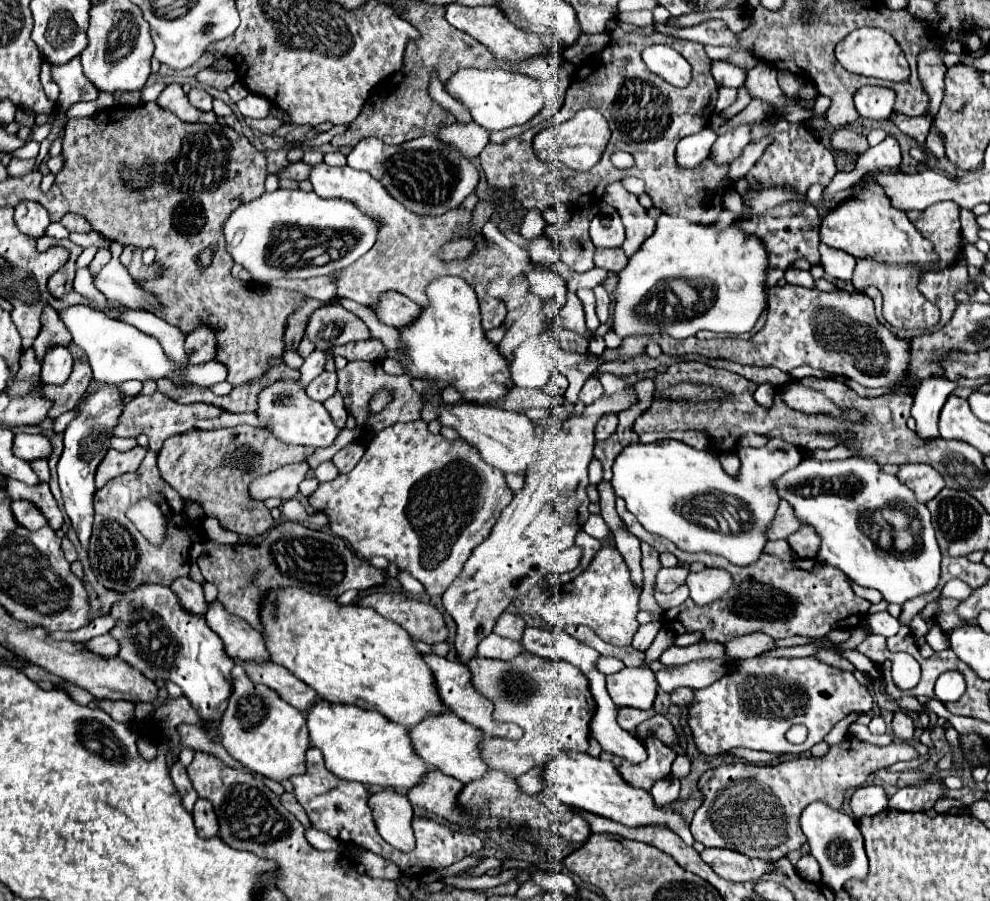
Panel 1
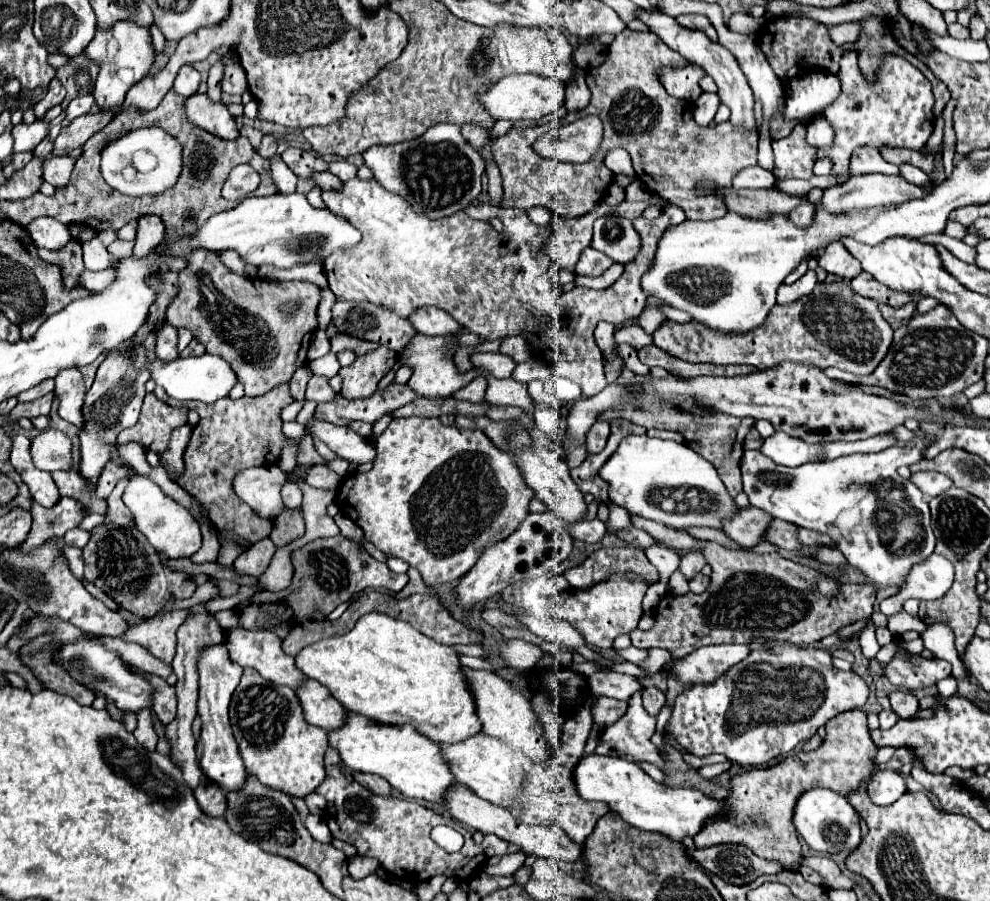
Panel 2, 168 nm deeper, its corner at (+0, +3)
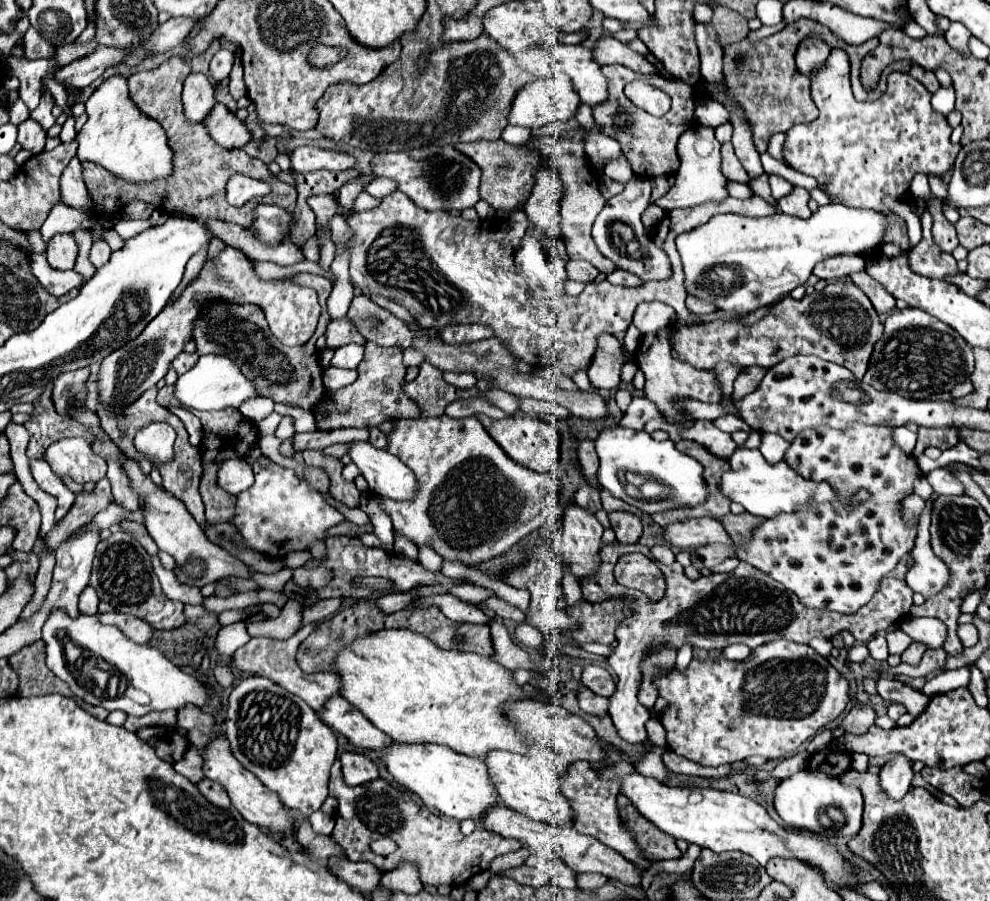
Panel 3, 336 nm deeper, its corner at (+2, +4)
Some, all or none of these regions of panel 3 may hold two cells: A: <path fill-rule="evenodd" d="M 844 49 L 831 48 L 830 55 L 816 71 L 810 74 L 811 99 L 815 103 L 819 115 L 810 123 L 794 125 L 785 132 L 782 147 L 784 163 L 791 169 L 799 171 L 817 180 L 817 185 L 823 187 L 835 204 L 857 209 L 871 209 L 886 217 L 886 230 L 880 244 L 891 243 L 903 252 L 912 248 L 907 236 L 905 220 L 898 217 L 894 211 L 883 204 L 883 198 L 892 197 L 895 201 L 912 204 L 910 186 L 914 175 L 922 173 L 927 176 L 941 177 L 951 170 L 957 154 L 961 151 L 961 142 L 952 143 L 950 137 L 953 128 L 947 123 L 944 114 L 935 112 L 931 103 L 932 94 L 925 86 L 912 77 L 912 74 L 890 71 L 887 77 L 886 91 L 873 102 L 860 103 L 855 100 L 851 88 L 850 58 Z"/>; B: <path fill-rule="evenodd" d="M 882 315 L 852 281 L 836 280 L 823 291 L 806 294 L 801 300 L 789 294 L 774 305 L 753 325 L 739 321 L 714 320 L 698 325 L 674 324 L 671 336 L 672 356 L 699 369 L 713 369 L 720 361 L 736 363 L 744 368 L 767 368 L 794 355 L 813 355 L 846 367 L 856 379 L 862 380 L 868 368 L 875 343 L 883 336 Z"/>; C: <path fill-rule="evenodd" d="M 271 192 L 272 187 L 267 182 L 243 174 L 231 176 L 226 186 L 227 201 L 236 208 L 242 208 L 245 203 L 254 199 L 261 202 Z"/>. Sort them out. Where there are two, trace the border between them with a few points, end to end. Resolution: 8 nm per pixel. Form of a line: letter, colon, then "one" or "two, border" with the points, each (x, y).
A: one
B: one
C: one

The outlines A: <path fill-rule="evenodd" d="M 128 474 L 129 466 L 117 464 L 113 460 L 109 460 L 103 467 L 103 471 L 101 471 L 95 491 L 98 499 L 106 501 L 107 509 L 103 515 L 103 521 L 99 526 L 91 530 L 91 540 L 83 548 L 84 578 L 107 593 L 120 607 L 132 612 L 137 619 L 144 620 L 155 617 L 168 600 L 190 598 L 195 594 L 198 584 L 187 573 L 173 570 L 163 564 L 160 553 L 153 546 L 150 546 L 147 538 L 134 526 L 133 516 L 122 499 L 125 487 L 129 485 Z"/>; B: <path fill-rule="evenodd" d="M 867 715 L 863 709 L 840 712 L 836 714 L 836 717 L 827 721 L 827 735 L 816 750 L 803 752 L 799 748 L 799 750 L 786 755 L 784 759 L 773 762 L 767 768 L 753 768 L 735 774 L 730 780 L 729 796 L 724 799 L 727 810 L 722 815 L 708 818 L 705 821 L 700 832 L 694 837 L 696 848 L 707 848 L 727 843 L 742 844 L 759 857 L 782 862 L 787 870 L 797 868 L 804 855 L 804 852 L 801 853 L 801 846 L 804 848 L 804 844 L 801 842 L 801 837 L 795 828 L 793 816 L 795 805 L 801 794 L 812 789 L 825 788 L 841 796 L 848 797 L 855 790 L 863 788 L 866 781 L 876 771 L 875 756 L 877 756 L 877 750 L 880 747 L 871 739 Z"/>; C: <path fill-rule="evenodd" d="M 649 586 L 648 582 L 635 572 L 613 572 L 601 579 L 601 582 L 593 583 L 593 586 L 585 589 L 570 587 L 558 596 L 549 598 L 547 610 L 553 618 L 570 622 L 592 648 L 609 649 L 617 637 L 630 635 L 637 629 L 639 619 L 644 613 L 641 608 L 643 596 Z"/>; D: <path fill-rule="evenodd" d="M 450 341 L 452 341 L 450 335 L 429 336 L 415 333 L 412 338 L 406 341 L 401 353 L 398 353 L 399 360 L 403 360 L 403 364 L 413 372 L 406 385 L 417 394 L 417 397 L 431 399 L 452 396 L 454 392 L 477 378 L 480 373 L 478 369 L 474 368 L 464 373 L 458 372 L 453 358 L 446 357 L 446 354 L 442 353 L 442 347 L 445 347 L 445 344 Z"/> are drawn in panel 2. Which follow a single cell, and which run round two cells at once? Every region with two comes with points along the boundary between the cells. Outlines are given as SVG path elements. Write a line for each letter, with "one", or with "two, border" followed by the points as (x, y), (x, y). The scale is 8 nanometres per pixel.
A: two, border (127, 477), (123, 477), (112, 488), (105, 499)
B: one
C: one
D: one

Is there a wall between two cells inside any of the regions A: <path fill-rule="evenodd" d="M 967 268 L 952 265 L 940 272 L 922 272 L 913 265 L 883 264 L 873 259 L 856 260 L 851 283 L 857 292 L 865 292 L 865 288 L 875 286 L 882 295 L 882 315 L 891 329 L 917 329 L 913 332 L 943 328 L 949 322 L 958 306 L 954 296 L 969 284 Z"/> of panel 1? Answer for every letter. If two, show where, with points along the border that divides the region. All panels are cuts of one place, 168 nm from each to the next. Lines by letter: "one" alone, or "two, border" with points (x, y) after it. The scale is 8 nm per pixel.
A: two, border (922, 272), (917, 288), (938, 309), (939, 320), (936, 327)

